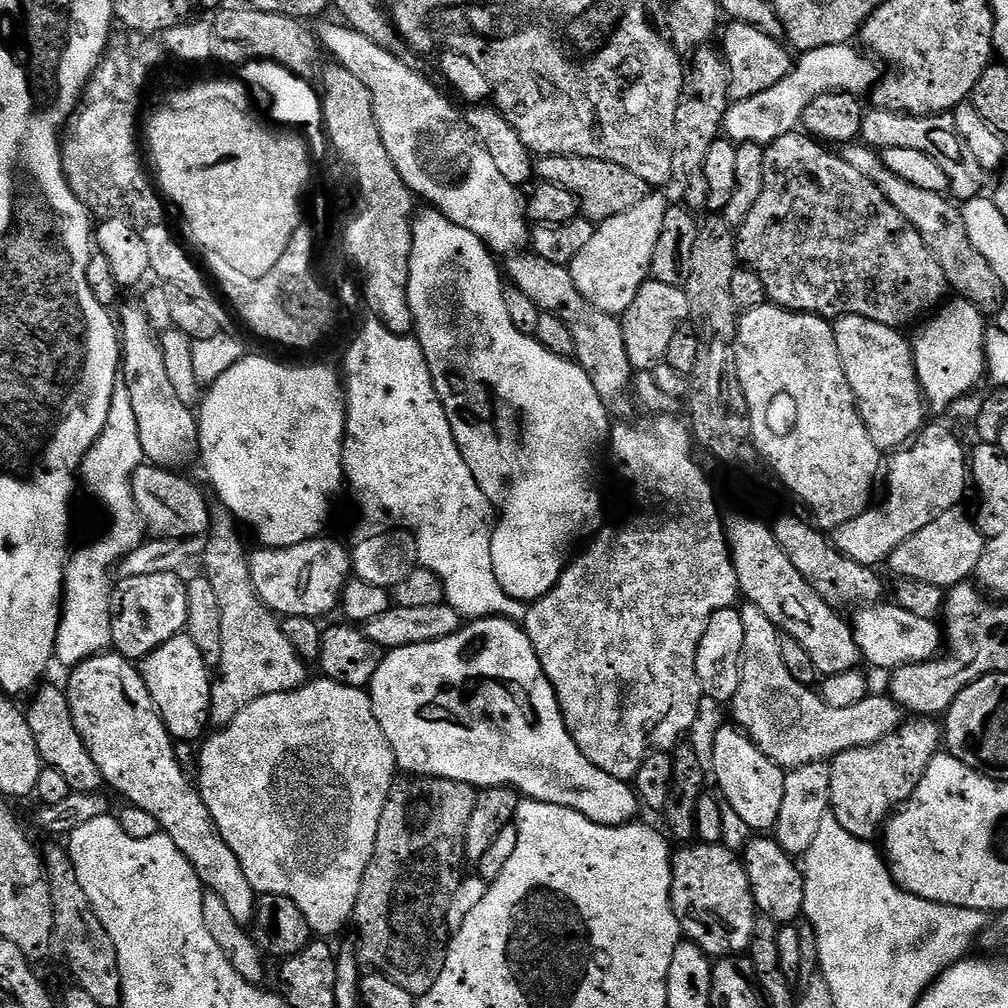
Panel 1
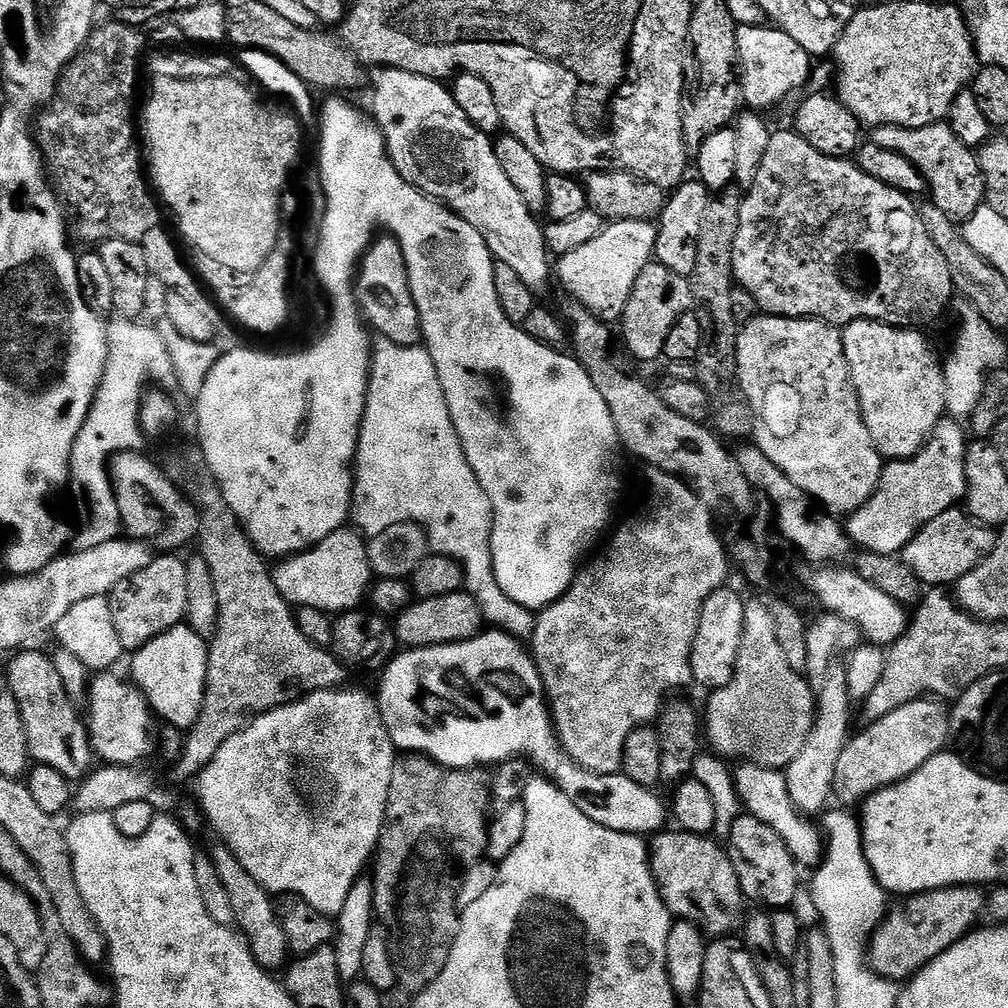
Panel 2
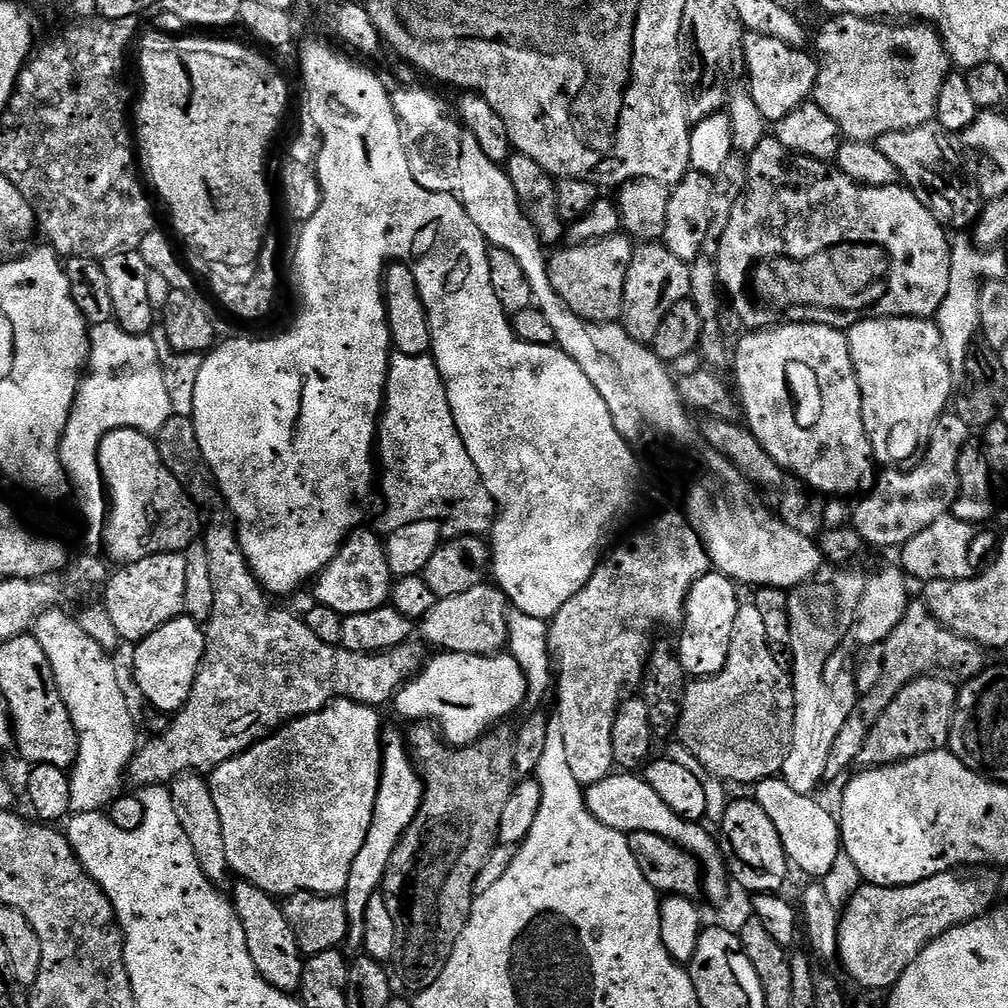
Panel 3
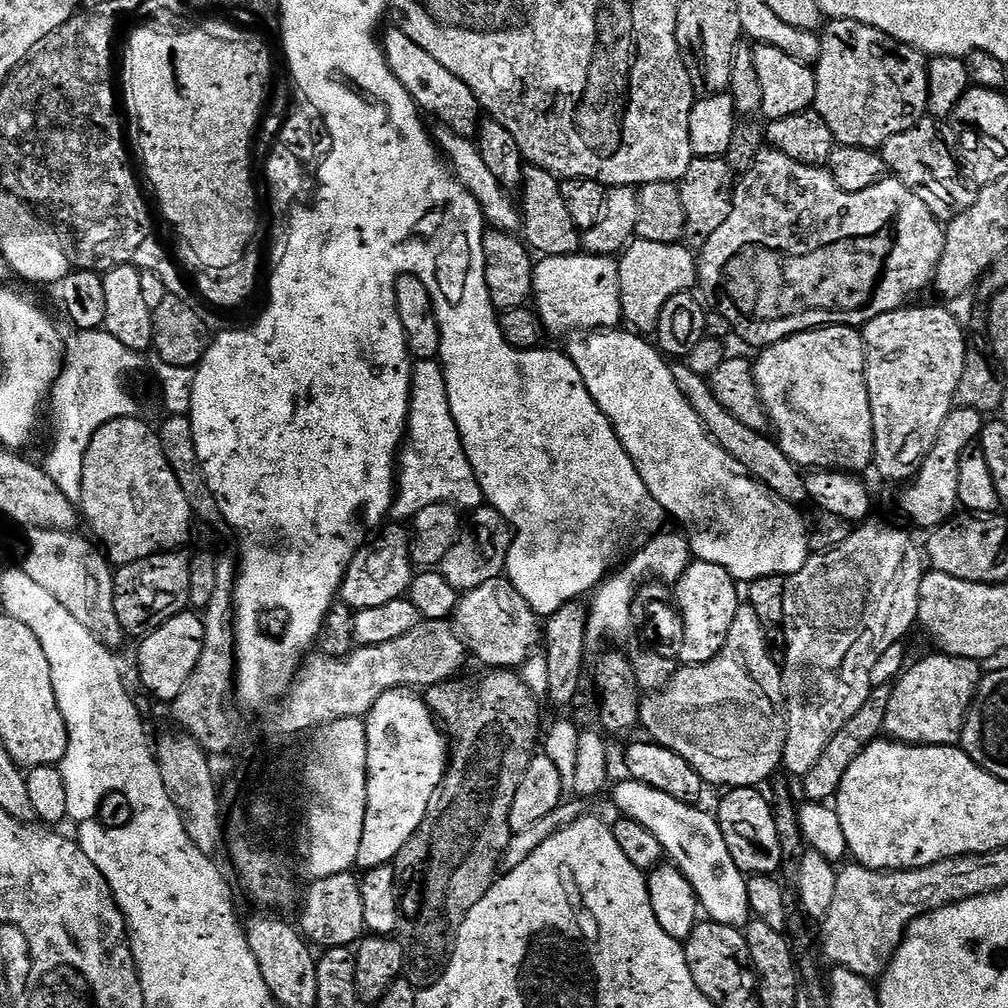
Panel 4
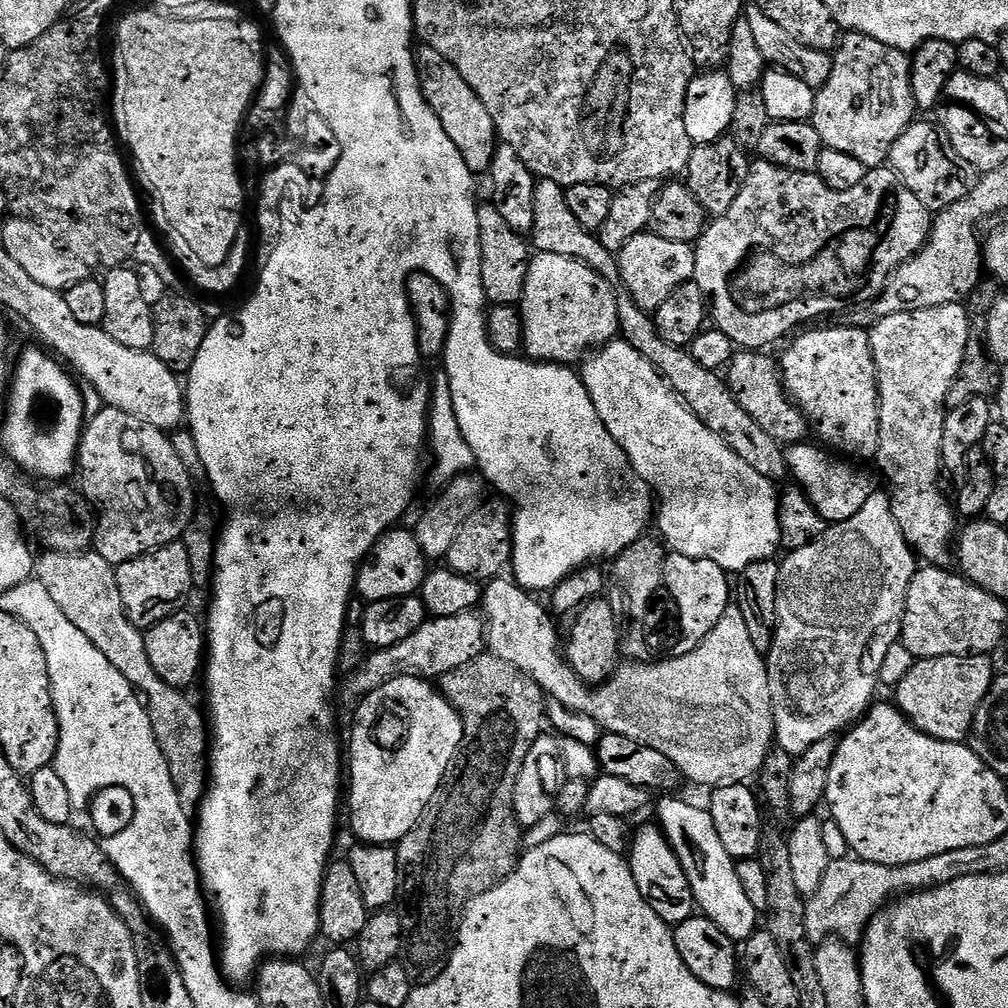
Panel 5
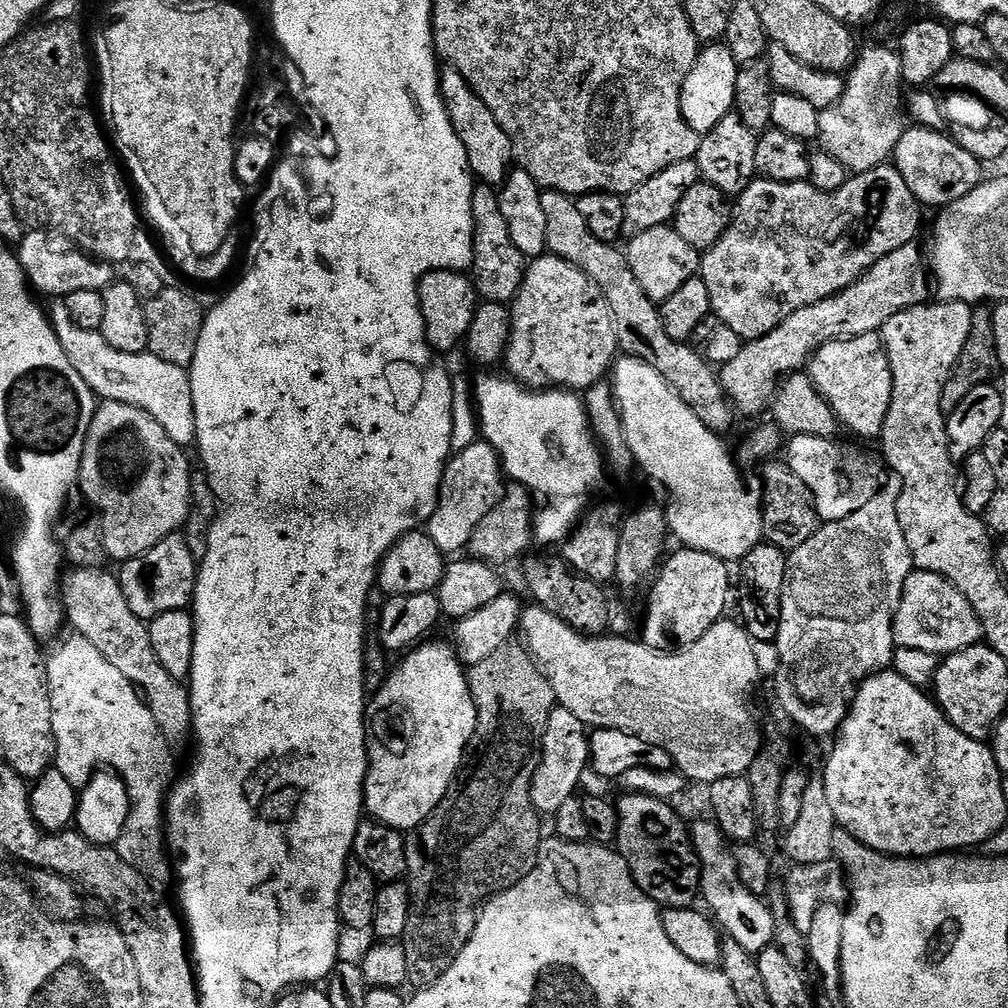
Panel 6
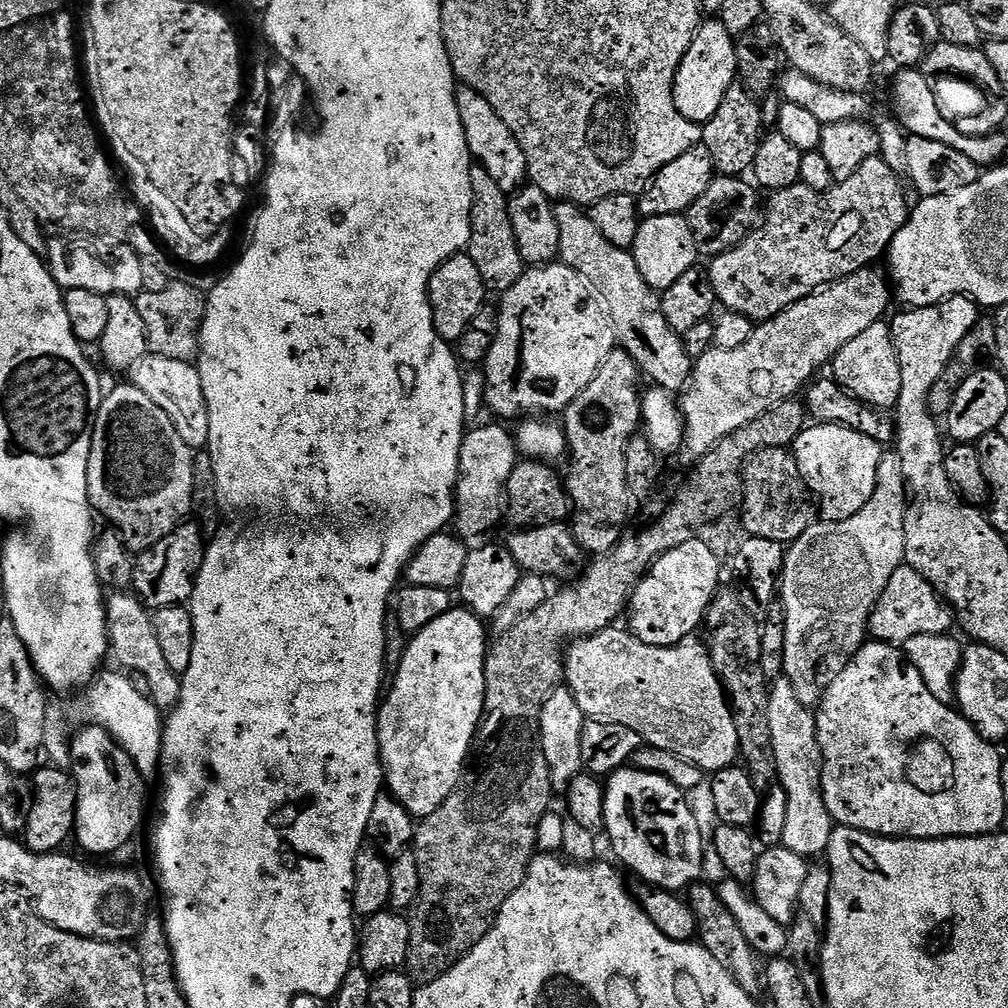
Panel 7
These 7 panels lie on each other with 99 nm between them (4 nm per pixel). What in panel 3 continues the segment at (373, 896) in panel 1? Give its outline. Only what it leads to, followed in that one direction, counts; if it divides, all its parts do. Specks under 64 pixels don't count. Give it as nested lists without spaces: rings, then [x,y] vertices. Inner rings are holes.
[[[431,727],[417,728],[420,728],[417,732],[407,733],[406,740],[413,761],[418,762],[422,769],[424,801],[390,858],[390,866],[382,883],[382,895],[396,927],[394,965],[400,971],[401,982],[413,988],[413,993],[419,994],[434,983],[438,974],[442,974],[454,950],[454,942],[458,942],[466,926],[474,899],[475,880],[498,845],[502,810],[506,810],[506,802],[510,802],[510,794],[518,783],[518,777],[514,766],[514,736],[511,731],[492,730],[473,744],[449,746],[442,742]]]

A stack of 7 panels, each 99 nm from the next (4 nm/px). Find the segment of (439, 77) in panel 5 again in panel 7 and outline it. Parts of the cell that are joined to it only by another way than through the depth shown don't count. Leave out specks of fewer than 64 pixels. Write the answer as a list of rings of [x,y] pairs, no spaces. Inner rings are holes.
[[[457,87],[456,101],[458,114],[462,118],[462,130],[466,130],[466,146],[470,150],[473,161],[483,166],[490,174],[490,178],[494,178],[494,182],[502,186],[504,192],[509,194],[519,192],[528,180],[528,163],[526,154],[522,146],[518,146],[518,138],[512,133],[510,126],[506,126],[506,122],[498,118],[494,106],[490,106],[490,102],[486,102],[486,98],[478,94],[478,90]]]

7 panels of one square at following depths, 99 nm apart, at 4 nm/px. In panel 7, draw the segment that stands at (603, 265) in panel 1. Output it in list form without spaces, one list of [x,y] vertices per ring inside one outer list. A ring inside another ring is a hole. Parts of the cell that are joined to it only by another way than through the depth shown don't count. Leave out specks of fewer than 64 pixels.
[[[553,262],[529,267],[522,274],[522,278],[518,278],[518,282],[514,282],[514,286],[510,286],[510,290],[503,293],[499,300],[500,304],[498,303],[496,314],[498,330],[494,338],[494,346],[490,348],[490,354],[485,358],[482,365],[484,373],[484,402],[487,411],[489,413],[492,411],[496,415],[493,417],[503,418],[505,421],[512,420],[515,416],[520,416],[519,418],[540,418],[545,414],[552,414],[548,412],[563,413],[564,409],[570,406],[570,402],[574,402],[574,398],[578,398],[578,394],[582,394],[582,390],[586,390],[586,386],[590,386],[590,382],[594,382],[594,374],[598,374],[602,362],[606,362],[606,354],[610,354],[610,350],[617,347],[616,331],[603,298],[598,294],[598,290],[594,290],[594,286],[587,278],[582,278],[582,274],[578,274],[578,270],[574,270],[570,266],[559,262]]]

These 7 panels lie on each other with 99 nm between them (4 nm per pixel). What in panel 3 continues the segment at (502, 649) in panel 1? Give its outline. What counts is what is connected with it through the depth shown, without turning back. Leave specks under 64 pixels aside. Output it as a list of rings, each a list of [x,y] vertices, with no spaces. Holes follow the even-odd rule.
[[[441,651],[395,693],[394,705],[397,714],[408,720],[440,724],[439,731],[449,745],[463,746],[495,729],[499,720],[518,711],[527,700],[526,676],[511,654],[479,656]],[[613,774],[607,776],[602,782],[590,784],[584,788],[584,805],[606,826],[622,833],[649,832],[658,834],[670,842],[674,842],[680,848],[685,848],[687,852],[696,858],[702,869],[702,892],[709,896],[714,903],[720,904],[728,896],[728,884],[730,885],[730,875],[728,865],[721,852],[721,846],[717,837],[704,832],[704,824],[694,820],[683,820],[681,816],[676,816],[654,790],[639,775],[636,774]]]

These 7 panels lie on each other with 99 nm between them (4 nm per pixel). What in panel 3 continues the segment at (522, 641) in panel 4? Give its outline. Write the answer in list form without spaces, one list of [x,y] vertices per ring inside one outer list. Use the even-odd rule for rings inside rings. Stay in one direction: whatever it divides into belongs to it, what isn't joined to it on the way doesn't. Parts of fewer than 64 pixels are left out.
[[[485,582],[474,586],[474,590],[466,590],[466,594],[454,594],[454,598],[445,600],[437,599],[434,610],[430,610],[430,614],[419,621],[418,632],[436,650],[479,656],[497,655],[508,643],[506,597],[499,587]]]

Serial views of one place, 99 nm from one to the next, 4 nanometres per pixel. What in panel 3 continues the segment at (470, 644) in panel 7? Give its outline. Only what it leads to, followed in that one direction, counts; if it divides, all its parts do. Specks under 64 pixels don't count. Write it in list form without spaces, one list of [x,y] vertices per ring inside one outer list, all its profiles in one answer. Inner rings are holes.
[[[385,731],[382,736],[380,785],[374,806],[374,818],[370,822],[370,834],[366,834],[366,842],[362,842],[362,850],[358,850],[358,858],[354,858],[354,866],[350,866],[350,878],[342,893],[348,915],[347,947],[359,949],[363,945],[366,906],[370,906],[370,898],[374,898],[381,891],[384,875],[390,866],[390,858],[414,822],[423,801],[424,782],[410,755],[405,733]]]

